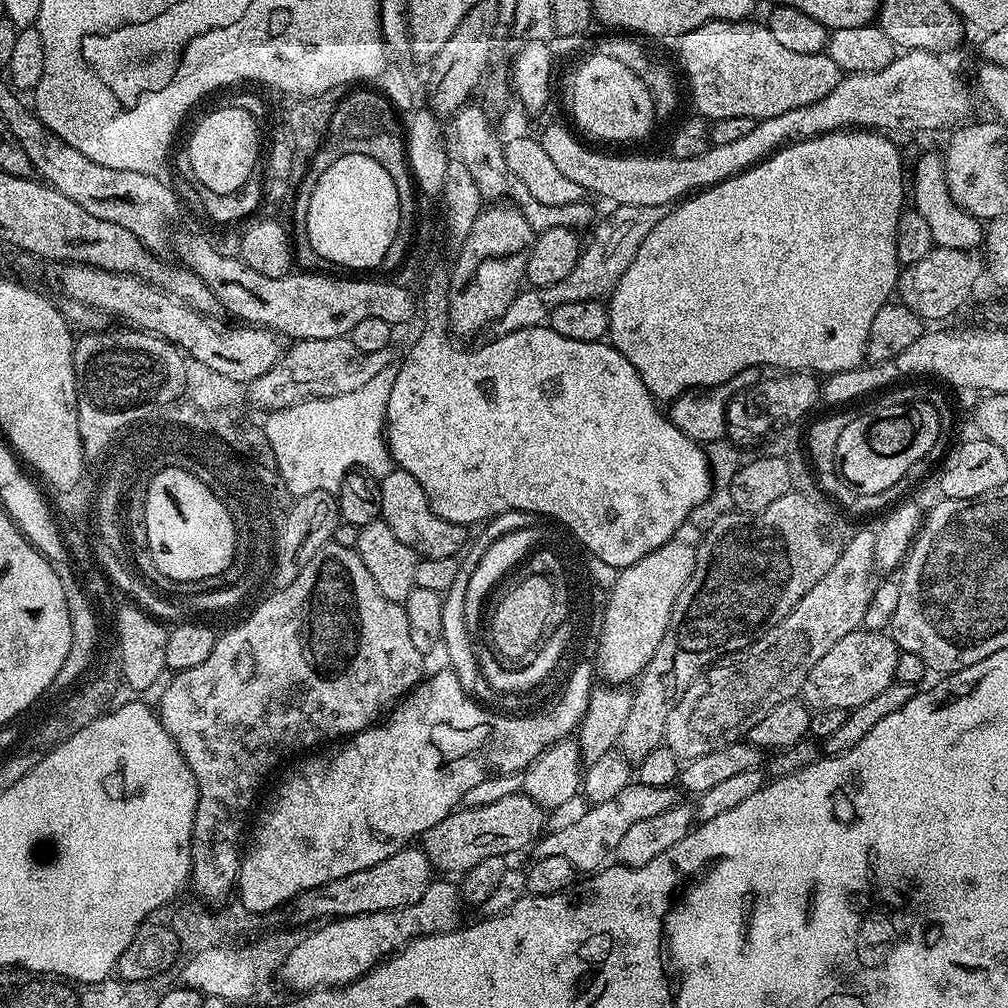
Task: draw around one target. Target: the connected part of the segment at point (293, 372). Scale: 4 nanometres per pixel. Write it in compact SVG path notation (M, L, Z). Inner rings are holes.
M343 336L325 340L298 340L285 351L274 367L262 374L262 378L247 385L246 392L263 410L288 408L291 404L313 398L350 394L354 390L362 390L370 378L382 374L382 370L393 363L392 355L389 350L366 354L366 350L358 350L350 338Z

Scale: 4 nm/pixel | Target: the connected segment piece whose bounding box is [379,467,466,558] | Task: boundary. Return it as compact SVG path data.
M393 467L392 472L379 477L379 481L380 497L382 498L380 519L386 522L386 526L390 526L390 530L405 546L410 546L416 551L417 557L450 558L451 556L459 557L461 555L466 544L466 536L464 540L465 525L446 522L446 518L438 518L438 514L434 514L434 510L426 498L426 490L422 490L422 486L418 486L418 478L414 478L414 474L406 474L406 470Z

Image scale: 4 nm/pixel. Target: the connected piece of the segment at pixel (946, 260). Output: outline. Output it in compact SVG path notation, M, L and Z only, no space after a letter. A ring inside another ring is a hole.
M932 247L926 258L907 265L896 282L899 303L905 304L925 322L948 320L964 303L973 299L973 283L978 274L985 271L986 264L975 251L950 250Z

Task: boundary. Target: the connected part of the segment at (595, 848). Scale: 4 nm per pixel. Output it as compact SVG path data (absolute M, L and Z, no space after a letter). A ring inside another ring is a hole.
M639 780L629 782L625 787L614 794L613 798L610 798L607 802L591 805L586 812L585 817L581 821L574 823L567 829L558 830L554 832L545 833L542 837L539 837L533 845L533 855L540 859L542 857L562 857L569 859L570 864L576 868L579 873L590 874L598 869L602 868L606 863L606 858L609 858L615 853L618 846L618 842L622 840L626 831L630 830L632 826L637 822L642 822L643 819L654 818L657 814L662 814L663 811L672 809L678 802L678 796L676 796L677 789L668 785L666 787L654 787L646 786L645 783Z

